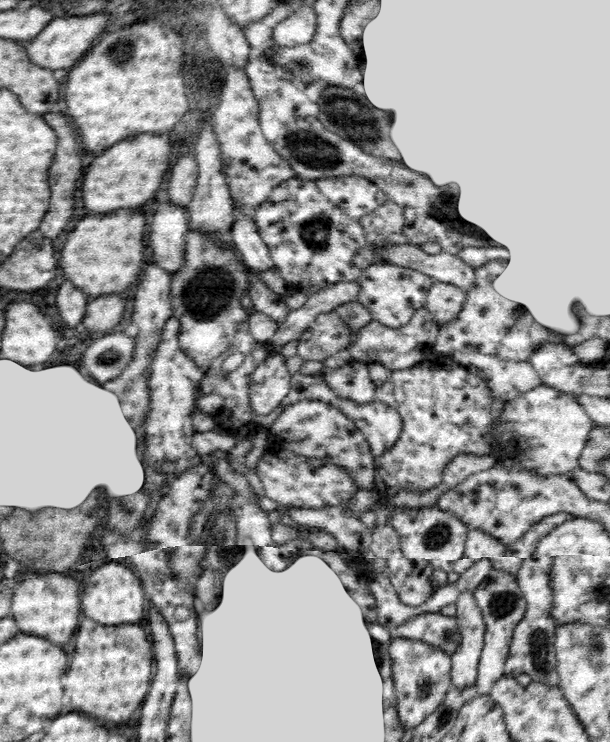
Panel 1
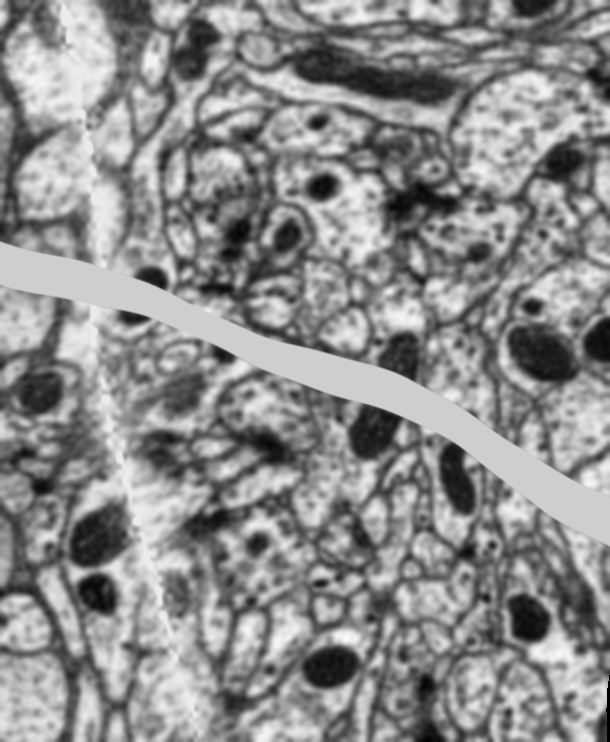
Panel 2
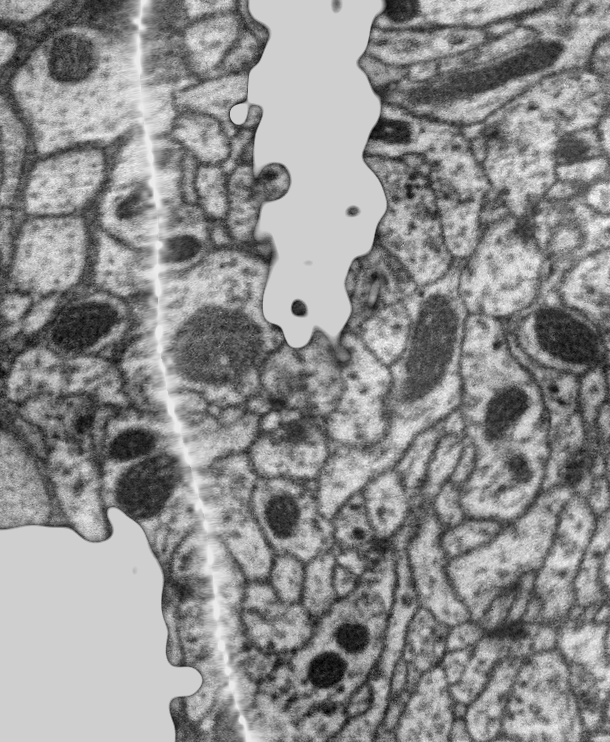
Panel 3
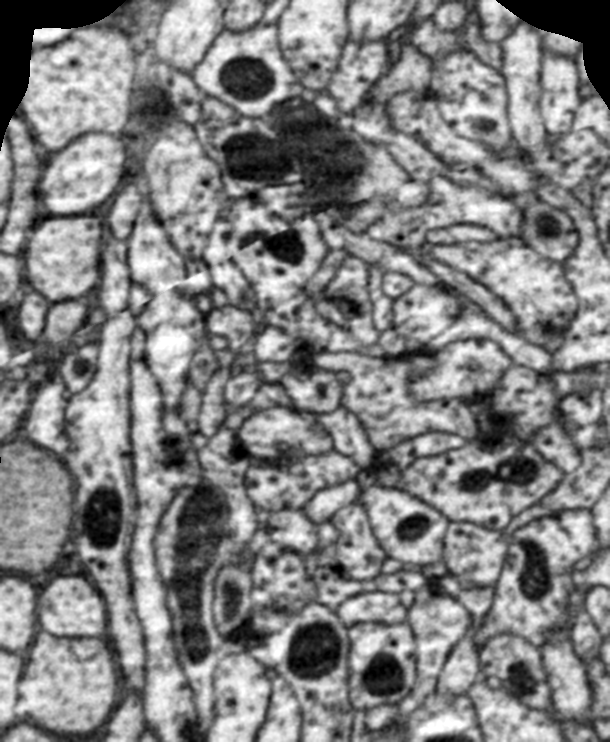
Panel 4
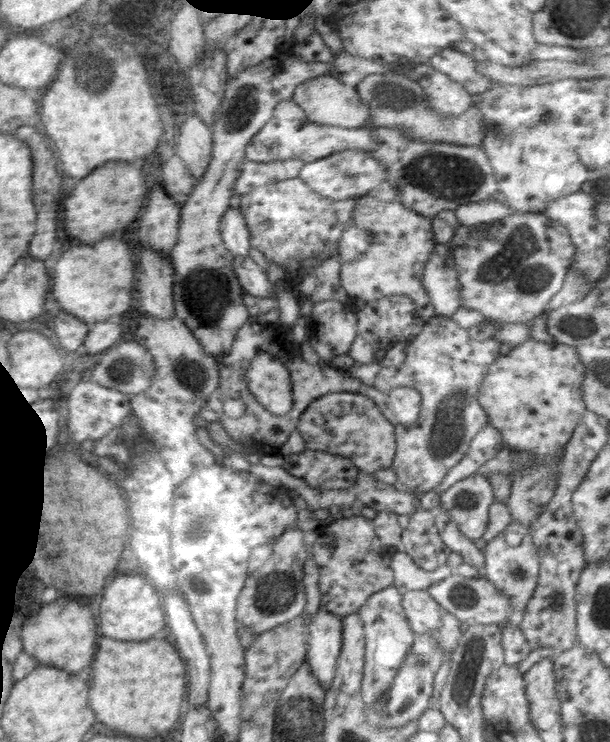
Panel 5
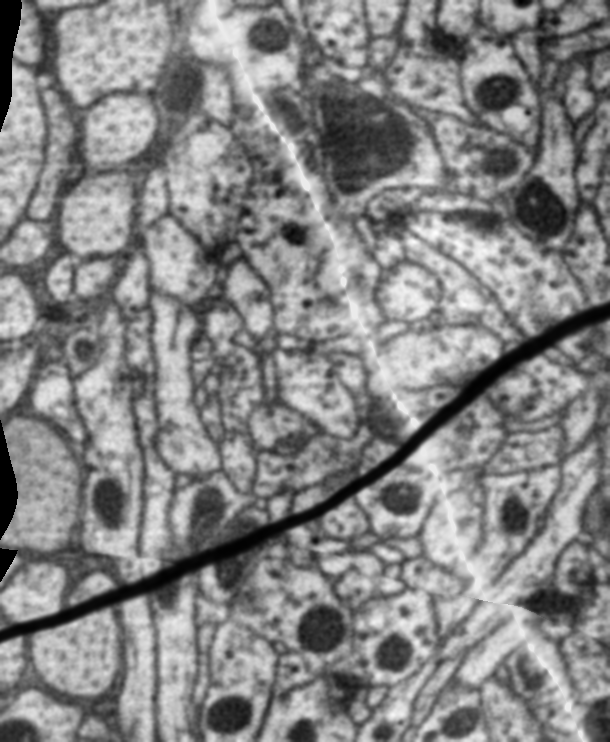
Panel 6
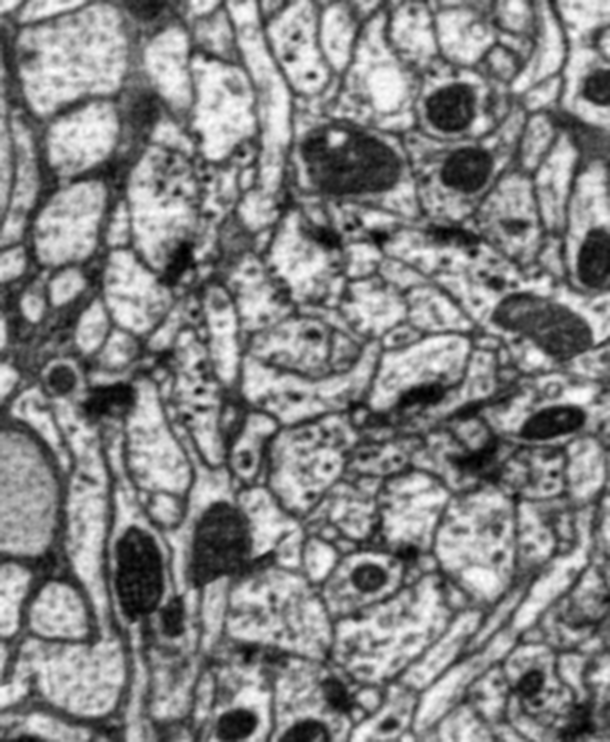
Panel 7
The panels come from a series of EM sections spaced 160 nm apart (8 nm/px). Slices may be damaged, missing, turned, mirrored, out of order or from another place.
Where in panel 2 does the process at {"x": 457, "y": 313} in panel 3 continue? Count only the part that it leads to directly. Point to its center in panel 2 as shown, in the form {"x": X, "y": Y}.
{"x": 360, "y": 431}

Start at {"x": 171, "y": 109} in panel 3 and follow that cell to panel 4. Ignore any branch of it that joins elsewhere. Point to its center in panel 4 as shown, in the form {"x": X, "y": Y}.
{"x": 115, "y": 288}

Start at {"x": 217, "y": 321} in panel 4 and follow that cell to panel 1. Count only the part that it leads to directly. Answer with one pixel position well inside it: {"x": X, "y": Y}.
{"x": 265, "y": 301}

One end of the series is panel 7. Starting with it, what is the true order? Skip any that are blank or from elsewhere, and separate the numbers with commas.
7, 6, 4, 1, 5, 2, 3

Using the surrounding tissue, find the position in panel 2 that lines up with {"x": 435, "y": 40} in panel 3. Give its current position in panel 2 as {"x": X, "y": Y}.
{"x": 419, "y": 35}

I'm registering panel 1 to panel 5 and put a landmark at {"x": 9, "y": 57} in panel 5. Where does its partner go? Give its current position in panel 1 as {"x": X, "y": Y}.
{"x": 32, "y": 45}

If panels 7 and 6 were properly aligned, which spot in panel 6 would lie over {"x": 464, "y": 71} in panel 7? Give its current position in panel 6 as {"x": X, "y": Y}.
{"x": 501, "y": 60}

